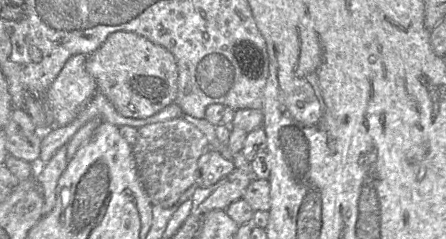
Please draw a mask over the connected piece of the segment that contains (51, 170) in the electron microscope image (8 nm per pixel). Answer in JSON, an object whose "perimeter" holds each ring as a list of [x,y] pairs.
{"perimeter":[[[67,144],[61,146],[46,162],[42,170],[38,170],[38,175],[34,176],[39,181],[43,191],[42,216],[48,214],[55,206],[58,180],[68,164],[66,157]]]}

